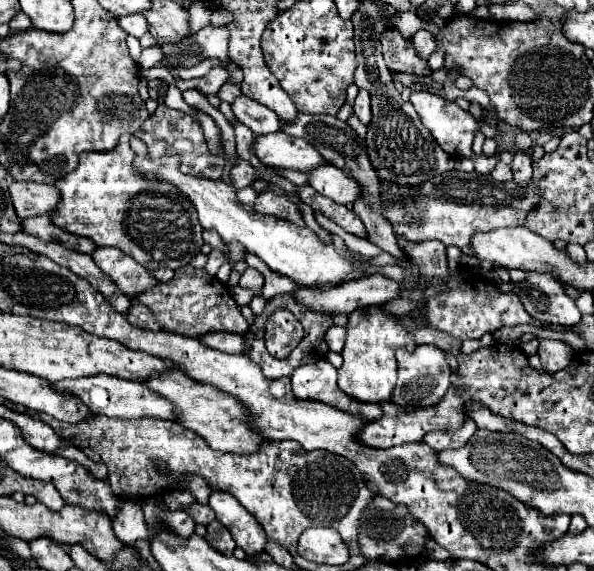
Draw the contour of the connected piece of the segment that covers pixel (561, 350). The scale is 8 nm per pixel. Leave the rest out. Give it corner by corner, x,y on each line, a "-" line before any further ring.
540,340
540,348
538,348
538,356
542,362
542,368
550,374
562,370
568,366
570,358
572,358
572,348
560,340

